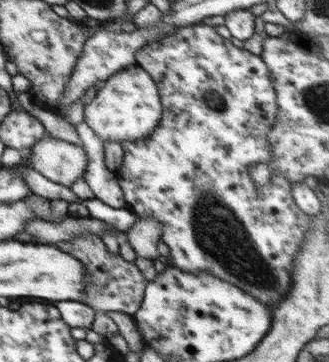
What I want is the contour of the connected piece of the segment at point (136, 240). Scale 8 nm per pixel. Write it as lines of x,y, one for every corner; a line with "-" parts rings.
137,216
135,224
126,231
128,243
136,255
154,260
158,257
157,241
163,233
163,226
155,216

